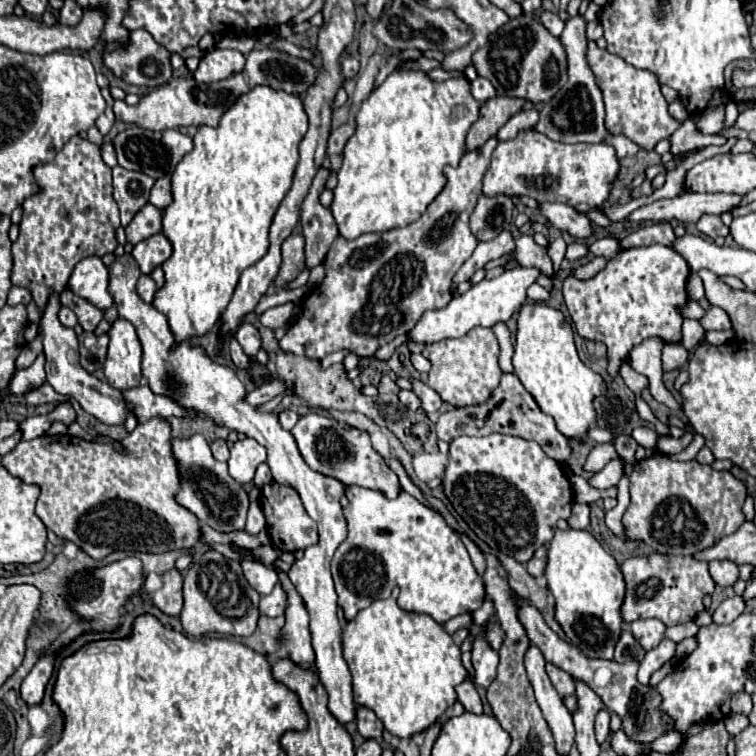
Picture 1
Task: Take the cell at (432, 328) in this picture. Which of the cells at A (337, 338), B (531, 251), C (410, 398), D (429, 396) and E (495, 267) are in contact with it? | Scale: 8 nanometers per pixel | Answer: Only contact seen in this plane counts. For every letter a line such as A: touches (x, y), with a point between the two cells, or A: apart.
A: touches (431, 310)
B: touches (532, 267)
C: apart
D: apart
E: touches (497, 276)

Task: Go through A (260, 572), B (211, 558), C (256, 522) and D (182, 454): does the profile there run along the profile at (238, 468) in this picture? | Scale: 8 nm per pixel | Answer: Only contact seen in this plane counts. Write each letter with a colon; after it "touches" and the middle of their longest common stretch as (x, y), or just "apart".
A: apart
B: apart
C: apart
D: touches (231, 475)

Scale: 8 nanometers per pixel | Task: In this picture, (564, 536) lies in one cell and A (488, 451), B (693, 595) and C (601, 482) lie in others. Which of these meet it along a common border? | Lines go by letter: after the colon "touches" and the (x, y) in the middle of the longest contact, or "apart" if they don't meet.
A: touches (552, 537)
B: touches (624, 594)
C: apart

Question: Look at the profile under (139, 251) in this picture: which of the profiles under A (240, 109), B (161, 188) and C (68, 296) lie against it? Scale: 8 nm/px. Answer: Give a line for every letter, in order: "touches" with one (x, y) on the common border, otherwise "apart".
A: touches (171, 247)
B: apart
C: apart

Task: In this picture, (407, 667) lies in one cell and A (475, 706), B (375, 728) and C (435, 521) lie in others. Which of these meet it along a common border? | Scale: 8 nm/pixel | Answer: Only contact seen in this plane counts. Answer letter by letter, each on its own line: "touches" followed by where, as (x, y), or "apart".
A: touches (456, 685)
B: touches (375, 715)
C: touches (399, 607)

